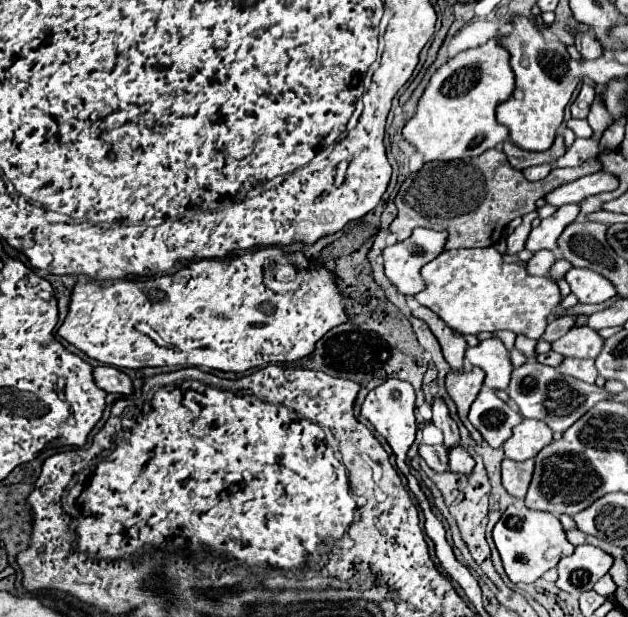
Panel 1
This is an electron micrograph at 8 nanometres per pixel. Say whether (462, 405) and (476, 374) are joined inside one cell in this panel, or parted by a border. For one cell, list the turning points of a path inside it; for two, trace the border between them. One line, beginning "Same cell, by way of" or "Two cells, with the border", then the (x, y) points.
Same cell, by way of (462, 385)

